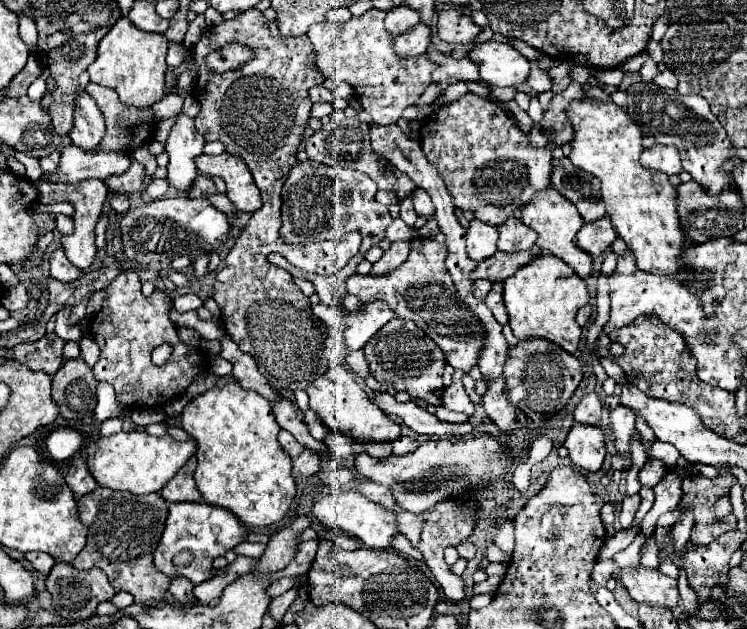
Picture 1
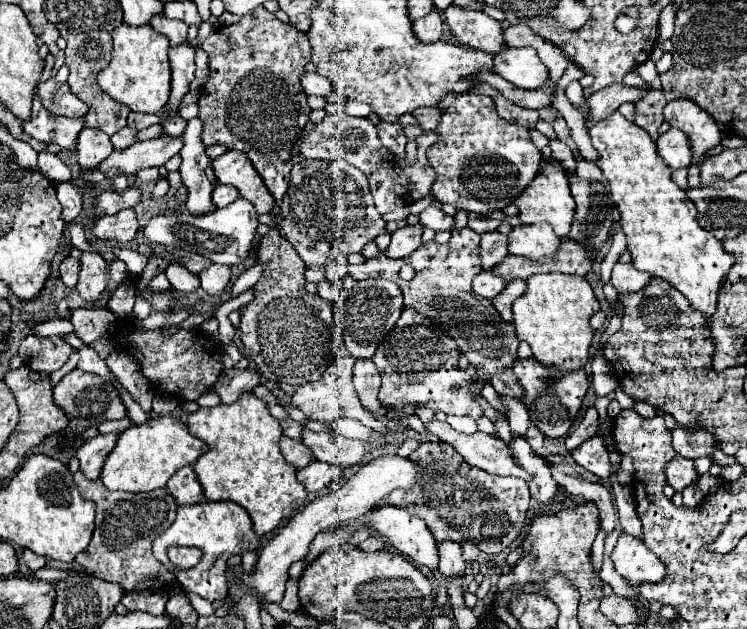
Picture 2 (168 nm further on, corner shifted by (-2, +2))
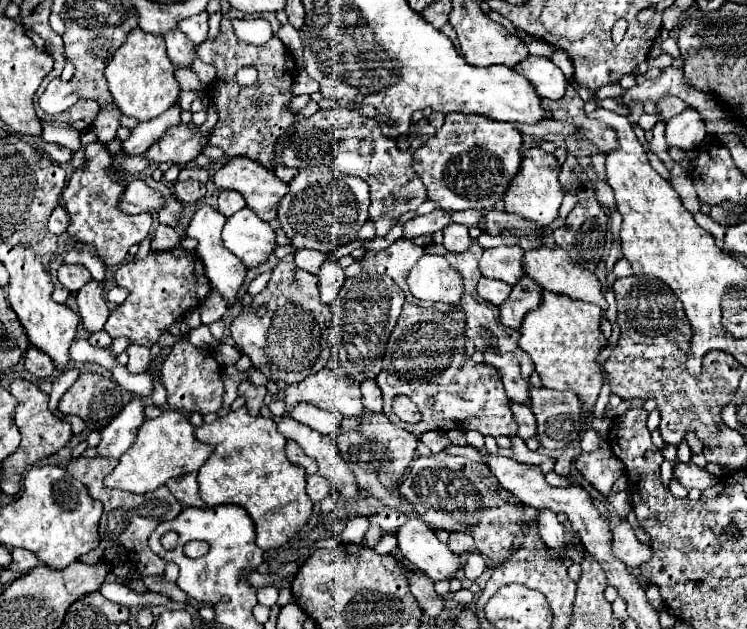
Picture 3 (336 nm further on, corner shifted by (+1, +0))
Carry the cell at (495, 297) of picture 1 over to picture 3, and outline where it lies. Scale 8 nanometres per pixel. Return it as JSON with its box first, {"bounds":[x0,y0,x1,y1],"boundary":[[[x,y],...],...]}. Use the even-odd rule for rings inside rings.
{"bounds":[498,279,542,329],"boundary":[[[520,279],[514,287],[510,297],[498,307],[500,311],[500,321],[506,327],[512,329],[520,329],[520,319],[532,311],[532,307],[540,305],[540,291],[542,287],[536,287],[536,283],[532,283],[532,279]]]}

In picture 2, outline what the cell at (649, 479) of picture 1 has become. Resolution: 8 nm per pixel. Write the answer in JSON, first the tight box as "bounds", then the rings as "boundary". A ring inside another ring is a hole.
{"bounds":[665,455,699,491],"boundary":[[[675,455],[673,461],[667,463],[665,473],[667,473],[667,483],[675,491],[683,491],[685,487],[693,485],[699,479],[699,473],[697,473],[693,461],[685,459],[685,457],[679,457],[679,455]]]}

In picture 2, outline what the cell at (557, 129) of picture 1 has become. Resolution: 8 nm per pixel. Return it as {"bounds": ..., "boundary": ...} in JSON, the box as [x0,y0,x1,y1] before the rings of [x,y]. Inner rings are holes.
{"bounds":[587,83,649,127],"boundary":[[[615,83],[607,89],[601,89],[597,93],[593,93],[589,97],[589,105],[591,105],[591,115],[587,119],[587,127],[591,127],[593,123],[609,117],[613,111],[619,109],[619,105],[623,103],[637,103],[639,99],[645,97],[649,89],[647,87],[629,87],[625,83]]]}

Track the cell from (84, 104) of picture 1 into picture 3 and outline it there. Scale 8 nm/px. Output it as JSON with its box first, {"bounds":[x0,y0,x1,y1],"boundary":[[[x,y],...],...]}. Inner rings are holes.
{"bounds":[62,141,152,265],"boundary":[[[102,141],[88,143],[84,147],[84,153],[86,153],[86,163],[82,167],[74,169],[66,189],[62,193],[66,211],[72,219],[68,233],[72,237],[76,237],[76,241],[80,241],[80,243],[94,245],[98,251],[98,257],[106,265],[116,265],[126,257],[128,249],[134,243],[142,243],[142,239],[146,239],[152,217],[150,217],[150,213],[132,215],[116,209],[116,201],[120,199],[124,187],[118,185],[116,181],[112,181],[108,175],[108,165],[112,159],[110,159],[108,147]],[[86,177],[88,177],[88,187],[86,187]]]}

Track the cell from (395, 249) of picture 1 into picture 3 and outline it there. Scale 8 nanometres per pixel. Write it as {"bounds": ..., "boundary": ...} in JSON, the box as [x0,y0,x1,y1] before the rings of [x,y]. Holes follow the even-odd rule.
{"bounds":[404,209,450,239],"boundary":[[[434,209],[428,215],[418,215],[410,221],[404,223],[404,239],[414,239],[418,235],[428,235],[428,233],[436,233],[438,229],[446,227],[450,223],[450,217],[446,211]]]}

